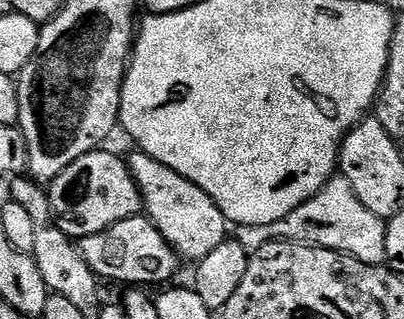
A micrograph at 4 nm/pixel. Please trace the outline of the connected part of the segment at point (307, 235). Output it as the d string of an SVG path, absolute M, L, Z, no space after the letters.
M334 174L323 186L323 190L319 190L319 194L303 202L299 210L291 210L287 218L271 222L271 226L240 226L236 229L235 238L241 243L243 250L249 253L259 250L259 246L267 246L267 242L272 240L293 240L297 244L314 244L354 256L364 264L386 263L386 221L371 214L371 210L367 210L367 206L359 202L355 190L351 190L351 182L347 182L347 178L340 174Z

